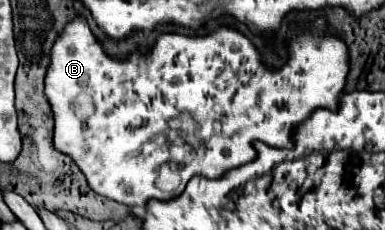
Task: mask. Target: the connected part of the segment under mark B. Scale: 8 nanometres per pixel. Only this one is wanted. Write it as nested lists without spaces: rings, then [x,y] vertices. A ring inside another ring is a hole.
[[[76,17],[56,37],[50,49],[50,69],[46,69],[44,93],[54,113],[54,147],[70,155],[94,193],[132,209],[146,209],[150,199],[170,199],[170,193],[154,185],[164,163],[170,163],[168,167],[180,173],[182,187],[186,187],[196,175],[218,179],[226,171],[254,161],[254,141],[290,149],[294,147],[294,129],[306,121],[314,109],[338,111],[350,57],[346,57],[346,43],[336,31],[330,31],[326,17],[314,19],[306,31],[292,27],[286,45],[288,61],[272,69],[262,63],[260,51],[246,35],[230,25],[220,25],[206,35],[160,33],[150,51],[134,51],[118,59],[104,51],[102,43],[92,35],[88,21]],[[182,115],[190,115],[202,129],[196,135],[170,129],[168,123]]]

